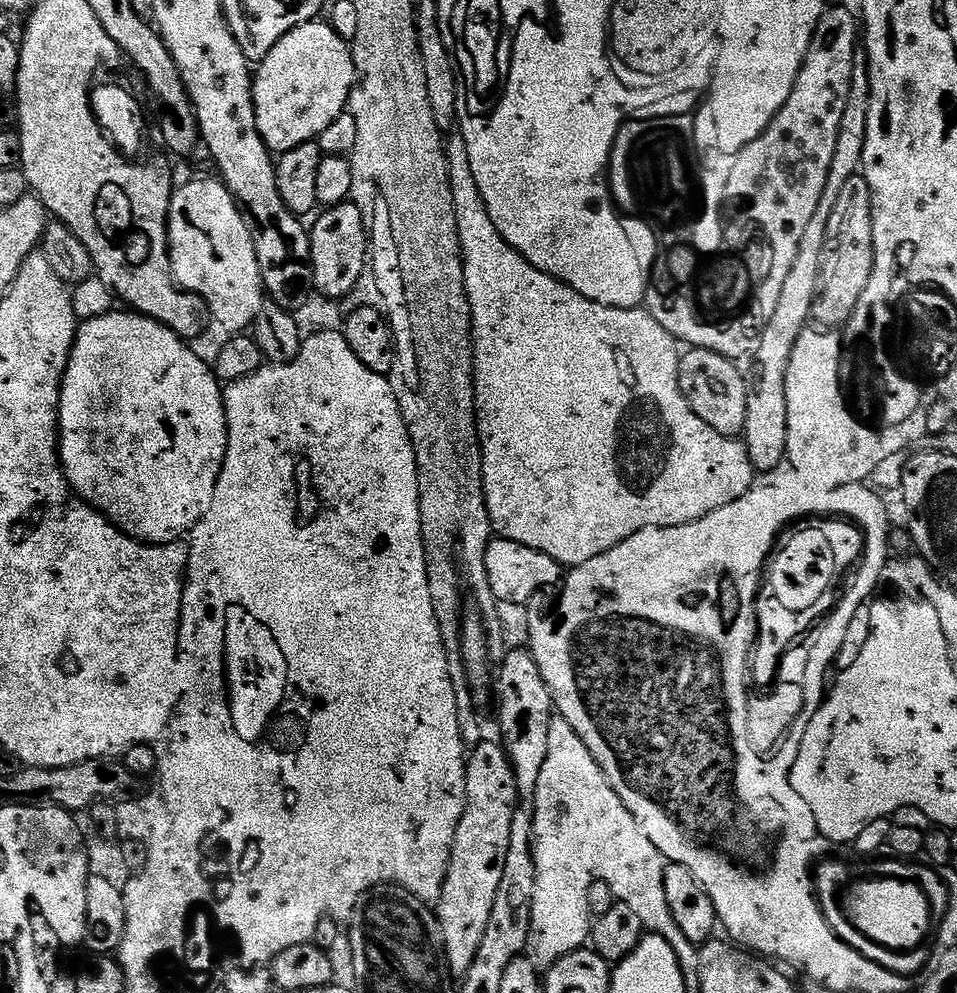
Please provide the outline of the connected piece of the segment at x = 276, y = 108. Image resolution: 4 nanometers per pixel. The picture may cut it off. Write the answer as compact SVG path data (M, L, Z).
M327 22L299 24L289 30L268 51L268 57L259 61L252 81L256 125L269 152L283 154L303 144L313 143L348 108L355 84L356 71L349 41L338 38L338 34Z

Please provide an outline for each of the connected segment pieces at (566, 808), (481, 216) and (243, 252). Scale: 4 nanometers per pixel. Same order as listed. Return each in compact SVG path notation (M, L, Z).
M559 718L553 719L550 726L550 750L546 750L546 762L542 762L542 774L538 774L532 835L536 857L536 885L530 952L537 965L556 964L566 954L576 952L589 943L593 921L588 910L588 891L595 880L604 880L612 887L617 901L630 906L630 910L634 910L634 914L642 918L649 933L666 938L666 942L670 942L685 973L692 974L695 968L697 971L701 967L697 945L686 938L666 902L664 855L652 845L650 838L646 838L642 826L633 818L630 810L626 810L622 798L618 798L618 794L604 777L604 771L600 769L590 750L586 750L582 738L578 738L570 722Z
M459 134L449 135L446 151L450 186L454 194L454 210L458 218L460 252L464 255L466 294L472 307L476 425L480 435L484 497L493 533L505 540L522 542L522 546L530 546L534 550L550 554L550 558L557 560L561 566L575 566L606 554L612 547L618 546L624 539L630 538L644 527L673 528L679 524L689 524L745 496L754 482L754 469L748 452L739 439L718 434L718 430L706 426L706 422L702 422L702 418L698 418L698 414L690 410L690 402L682 394L678 382L682 348L676 337L671 336L652 317L652 313L643 307L602 306L526 262L526 258L522 258L522 254L518 254L518 250L510 247L498 234L486 210L484 199L478 190L478 182L474 182L474 174L470 170L470 158L464 137Z
M202 178L184 184L172 193L172 205L168 211L168 257L172 263L172 276L185 292L198 296L204 293L211 305L208 308L212 320L217 320L228 334L240 334L251 329L256 315L265 305L264 279L260 276L258 254L252 231L236 199L228 192L223 181Z

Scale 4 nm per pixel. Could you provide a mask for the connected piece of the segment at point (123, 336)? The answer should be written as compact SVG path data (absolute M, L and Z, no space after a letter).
M123 311L106 312L93 320L83 321L77 327L72 356L60 384L60 465L64 468L64 477L68 479L73 493L85 504L107 516L127 536L142 544L174 544L183 541L186 534L191 533L206 510L210 510L210 502L214 502L214 486L224 468L224 455L228 449L228 423L224 413L222 384L217 380L215 371L192 352L181 336L141 316L139 312Z

